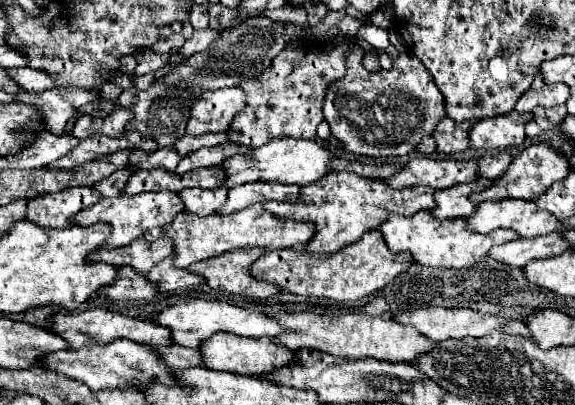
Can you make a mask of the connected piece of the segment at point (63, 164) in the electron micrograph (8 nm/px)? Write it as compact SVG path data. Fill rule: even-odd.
M91 135L85 141L81 141L67 157L61 157L59 161L51 163L51 167L55 169L73 169L75 165L83 165L87 161L95 161L99 157L105 157L107 153L115 153L119 149L129 147L129 139L125 137L107 137L107 135Z

